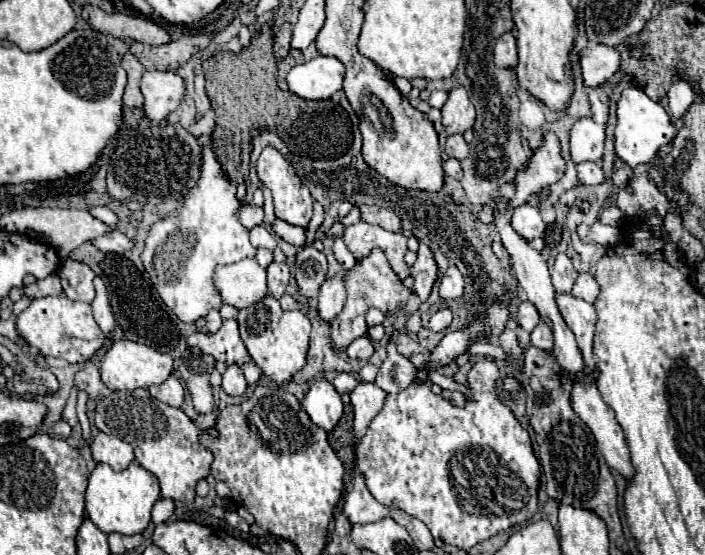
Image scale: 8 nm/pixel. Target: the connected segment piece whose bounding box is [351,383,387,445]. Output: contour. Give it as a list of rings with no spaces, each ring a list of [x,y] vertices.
[[[359,383],[351,391],[351,405],[353,405],[353,411],[355,411],[353,429],[355,429],[357,445],[363,439],[369,421],[383,409],[385,397],[387,397],[387,393],[381,387],[377,387],[375,383]]]

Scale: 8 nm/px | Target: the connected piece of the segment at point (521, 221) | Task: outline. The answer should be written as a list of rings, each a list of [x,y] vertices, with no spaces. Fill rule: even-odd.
[[[521,205],[513,211],[511,215],[511,227],[517,231],[519,237],[523,237],[525,241],[543,237],[545,233],[545,223],[541,219],[541,211],[535,205]]]

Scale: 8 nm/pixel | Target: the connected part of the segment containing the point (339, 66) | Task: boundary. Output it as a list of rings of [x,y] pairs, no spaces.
[[[319,55],[307,63],[295,65],[287,75],[287,83],[295,95],[319,101],[329,99],[341,89],[343,75],[345,67],[339,59]]]

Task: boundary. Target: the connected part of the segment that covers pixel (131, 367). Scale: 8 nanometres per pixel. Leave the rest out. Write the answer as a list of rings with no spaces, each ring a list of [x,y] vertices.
[[[119,339],[115,341],[103,361],[101,361],[101,381],[109,387],[109,389],[137,389],[137,387],[151,387],[151,385],[159,385],[163,383],[173,371],[173,357],[167,353],[159,353],[147,345],[141,343],[133,343],[127,339]]]

